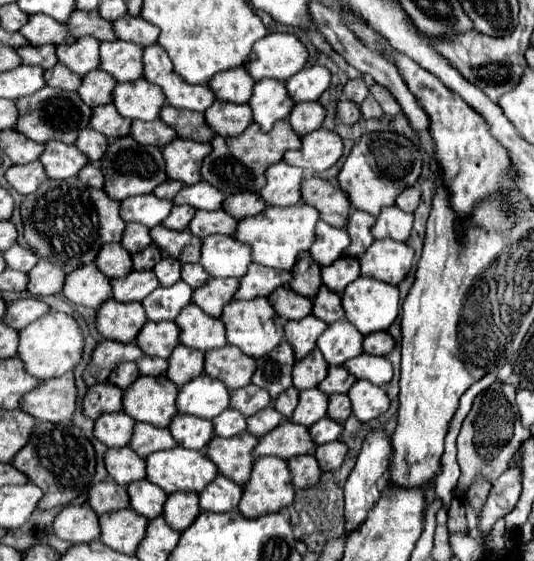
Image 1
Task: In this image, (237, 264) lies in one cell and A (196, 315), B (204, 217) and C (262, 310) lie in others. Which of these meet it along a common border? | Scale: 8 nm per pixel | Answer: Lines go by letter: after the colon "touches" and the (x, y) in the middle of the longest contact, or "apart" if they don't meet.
A: apart
B: touches (218, 233)
C: apart

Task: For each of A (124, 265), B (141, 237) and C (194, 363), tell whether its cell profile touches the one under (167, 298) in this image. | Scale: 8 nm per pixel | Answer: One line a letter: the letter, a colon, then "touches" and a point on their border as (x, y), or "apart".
A: apart
B: apart
C: apart

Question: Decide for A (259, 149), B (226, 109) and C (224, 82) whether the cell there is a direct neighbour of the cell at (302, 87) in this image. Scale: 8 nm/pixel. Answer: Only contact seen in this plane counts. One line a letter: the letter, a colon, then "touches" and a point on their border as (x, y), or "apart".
A: apart
B: apart
C: apart

